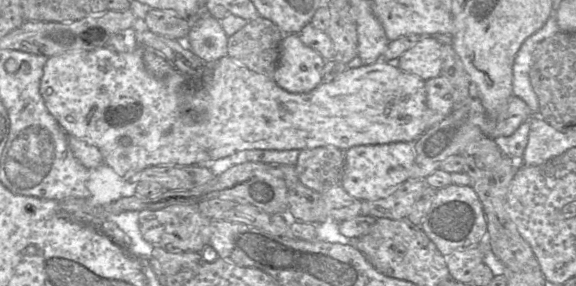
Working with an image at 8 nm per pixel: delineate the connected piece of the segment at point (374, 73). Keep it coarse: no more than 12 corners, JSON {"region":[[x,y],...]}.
{"region":[[228,55],[48,57],[39,91],[124,179],[243,150],[415,142],[384,60],[291,93]]}

